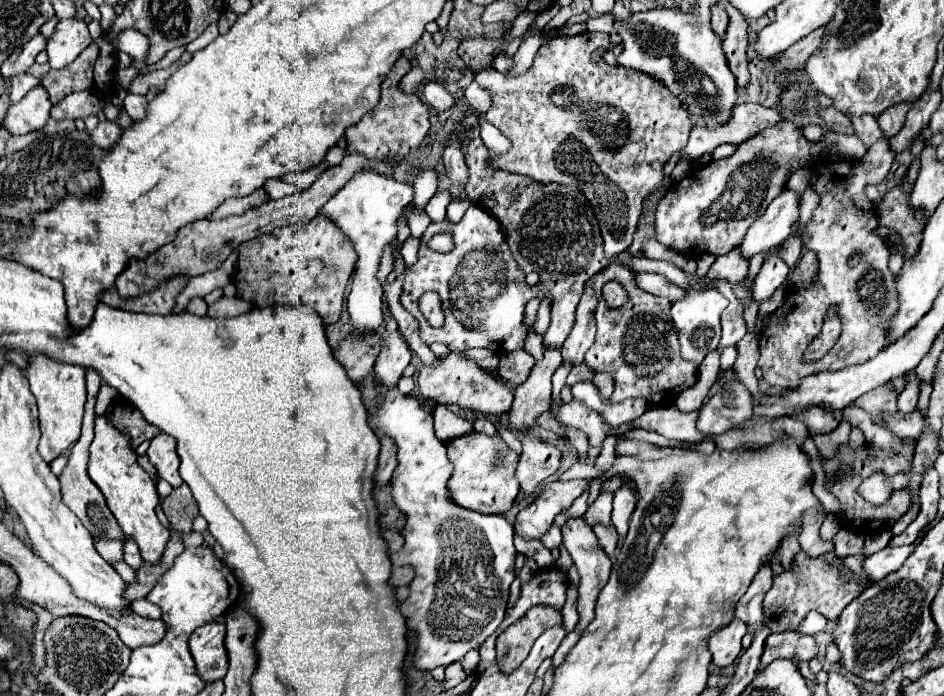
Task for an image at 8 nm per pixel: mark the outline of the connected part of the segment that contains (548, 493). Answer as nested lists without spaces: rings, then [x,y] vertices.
[[[592,479],[546,483],[542,493],[516,515],[514,533],[522,533],[524,539],[540,539],[552,527],[554,517],[562,509],[568,509],[590,481]]]

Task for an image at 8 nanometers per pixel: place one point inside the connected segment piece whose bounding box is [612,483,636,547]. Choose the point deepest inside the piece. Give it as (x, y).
(624, 501)

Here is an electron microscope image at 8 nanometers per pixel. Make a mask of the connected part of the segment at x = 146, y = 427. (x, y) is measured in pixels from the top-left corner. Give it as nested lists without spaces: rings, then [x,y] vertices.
[[[116,399],[114,403],[110,403],[106,417],[112,421],[112,425],[116,425],[120,431],[128,433],[132,439],[132,447],[138,447],[144,441],[150,441],[158,429],[154,425],[150,425],[140,411],[136,411],[134,407],[128,407],[128,403],[124,399]]]

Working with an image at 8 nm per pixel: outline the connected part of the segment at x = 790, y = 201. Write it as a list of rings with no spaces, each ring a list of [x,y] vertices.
[[[788,187],[780,191],[768,205],[768,209],[752,223],[748,229],[742,251],[746,257],[752,257],[756,253],[764,253],[776,245],[782,245],[786,237],[792,231],[794,221],[800,213],[800,195]]]

